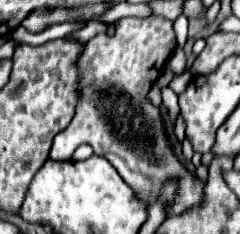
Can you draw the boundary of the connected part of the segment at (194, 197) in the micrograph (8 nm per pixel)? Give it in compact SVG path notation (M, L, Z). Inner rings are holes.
M164 16L122 18L116 26L114 36L98 34L96 38L92 38L86 44L86 50L78 64L80 66L80 100L76 106L76 116L68 124L68 128L64 128L62 132L56 134L52 150L50 150L50 158L52 160L70 160L74 150L80 144L90 144L94 148L94 154L104 156L118 170L118 174L124 178L124 182L128 182L138 192L138 196L142 200L146 200L148 204L152 204L158 198L158 190L166 180L176 180L178 196L176 196L176 202L174 202L170 214L182 214L184 210L200 204L204 182L200 182L198 178L192 178L184 170L184 166L178 162L178 158L172 152L172 142L166 138L166 132L164 132L164 126L160 120L160 110L146 102L148 90L152 88L154 80L160 76L172 50L176 48L176 34L174 34L172 24L174 22Z

